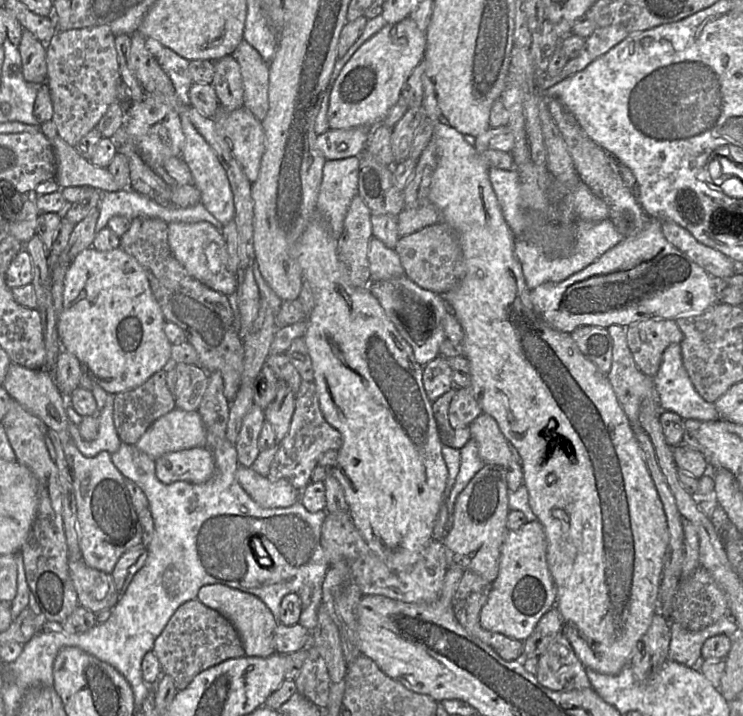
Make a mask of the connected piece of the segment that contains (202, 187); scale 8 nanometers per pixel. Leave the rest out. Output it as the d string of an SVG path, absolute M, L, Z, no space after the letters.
M185 114L180 115L181 125L185 136L185 143L181 158L188 165L193 184L200 191L201 203L223 225L235 217L235 203L227 173L219 162L218 157L209 143L200 134L190 119Z

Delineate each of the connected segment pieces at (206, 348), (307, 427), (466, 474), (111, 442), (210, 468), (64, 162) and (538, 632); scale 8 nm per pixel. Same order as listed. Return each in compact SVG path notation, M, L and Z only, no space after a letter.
M136 217L131 220L129 229L120 237L120 248L133 256L144 269L164 318L178 325L186 334L187 342L198 353L200 366L207 372L219 372L224 381L224 394L231 402L235 399L240 386L244 368L244 347L235 326L235 318L228 296L215 291L192 277L174 257L168 243L168 223L158 218Z
M302 381L295 394L295 410L290 428L284 439L279 443L278 451L270 466L271 480L286 479L294 488L302 491L310 482L313 470L319 458L328 450L338 451L342 445L342 436L324 418L314 382Z
M470 439L460 449L460 468L447 501L447 510L450 518L452 517L458 495L483 466L484 463L479 457L477 444L473 439Z
M108 394L105 406L97 412L98 434L92 441L84 440L73 422L69 420L68 429L77 449L86 457L94 457L102 451L112 454L118 451L121 440L114 424L114 395Z
M206 447L169 452L155 459L155 472L164 484L177 481L203 484L215 473L214 454Z
M58 135L50 143L56 159L55 181L60 188L88 186L99 191L120 190L107 168L97 167L81 157L75 147Z
M556 606L542 616L533 633L524 642L524 657L539 657L555 637L562 633L562 619Z

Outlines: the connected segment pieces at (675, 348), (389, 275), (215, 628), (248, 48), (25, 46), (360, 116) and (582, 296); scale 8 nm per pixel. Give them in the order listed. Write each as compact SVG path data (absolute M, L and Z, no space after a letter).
M672 343L665 350L657 374L653 377L657 402L661 411L672 411L682 419L697 419L701 422L721 419L714 403L705 401L693 386L683 365L680 343Z
M372 237L368 248L371 281L384 281L404 275L398 254L376 237Z
M198 599L190 600L177 608L156 638L152 652L160 663L162 674L173 679L177 691L187 688L200 672L225 660L245 656L241 638L233 624Z
M244 39L232 53L237 60L244 89L244 106L263 121L269 108L269 63Z
M23 29L18 49L21 55L24 79L35 84L46 83L46 44L37 39L29 30Z
M410 17L395 24L387 24L365 41L344 65L330 93L327 119L330 129L349 129L354 127L374 127L398 102L403 87L415 67L423 60L426 49L426 32L418 28Z
M649 217L642 232L623 238L581 271L561 282L548 282L531 289L530 299L546 323L567 333L572 333L582 326L608 328L611 325L619 325L626 328L650 318L676 321L679 318L703 313L718 303L715 278L667 241L662 233L662 221L655 217Z

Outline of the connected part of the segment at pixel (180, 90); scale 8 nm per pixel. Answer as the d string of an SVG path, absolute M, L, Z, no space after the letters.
M165 46L156 60L171 79L180 102L190 105L189 90L193 80L189 71L189 60Z

